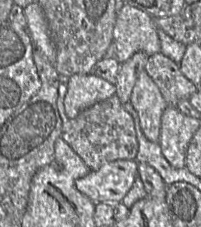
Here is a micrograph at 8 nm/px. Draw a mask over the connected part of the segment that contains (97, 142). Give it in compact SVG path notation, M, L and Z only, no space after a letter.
M116 95L82 111L76 118L62 123L61 138L74 150L91 171L115 160L134 160L138 141L133 117Z

